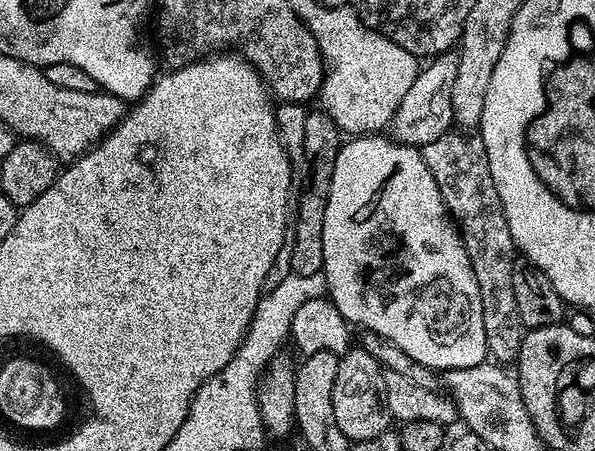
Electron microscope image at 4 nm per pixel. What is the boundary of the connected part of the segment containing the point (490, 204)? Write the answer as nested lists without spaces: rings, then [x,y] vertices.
[[[451,132],[440,136],[440,140],[432,140],[427,146],[421,147],[422,159],[424,164],[428,164],[428,172],[432,172],[432,180],[436,180],[436,184],[440,188],[440,196],[444,200],[451,219],[456,220],[462,236],[462,243],[470,257],[472,272],[476,276],[476,284],[480,288],[480,300],[484,312],[484,336],[489,357],[499,363],[510,364],[518,357],[518,349],[524,333],[520,312],[516,312],[516,296],[512,292],[512,268],[516,261],[516,247],[512,240],[512,232],[508,232],[508,220],[504,216],[504,208],[500,204],[500,196],[496,192],[496,184],[492,180],[488,152],[484,148],[481,137],[469,138],[466,135],[469,133],[458,133],[462,134]]]

